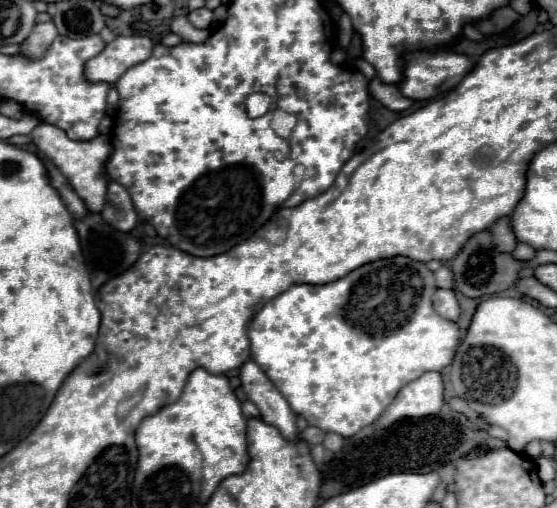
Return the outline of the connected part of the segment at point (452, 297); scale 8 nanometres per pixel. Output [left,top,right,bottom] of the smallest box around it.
[434,289,460,321]

